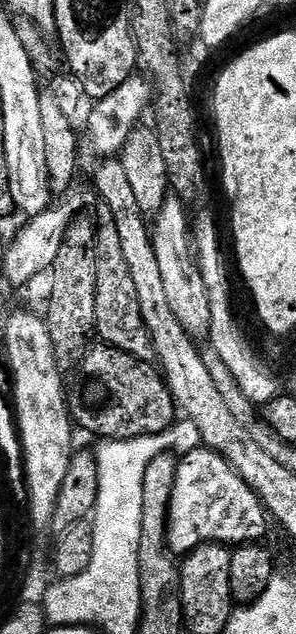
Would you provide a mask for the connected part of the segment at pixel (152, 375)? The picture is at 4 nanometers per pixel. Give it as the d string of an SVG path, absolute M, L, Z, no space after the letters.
M93 345L89 350L81 356L79 362L76 364L77 376L73 379L73 387L71 383L71 390L67 395L67 402L69 405L69 418L73 420L78 428L81 427L85 431L90 431L93 435L98 435L101 439L109 439L108 441L124 441L126 439L139 439L143 435L161 435L163 432L170 430L173 424L178 422L179 408L173 402L173 394L170 393L168 385L165 383L164 374L156 366L153 367L149 361L142 361L138 356L129 355L126 351L121 351L117 347L110 347L108 345Z

